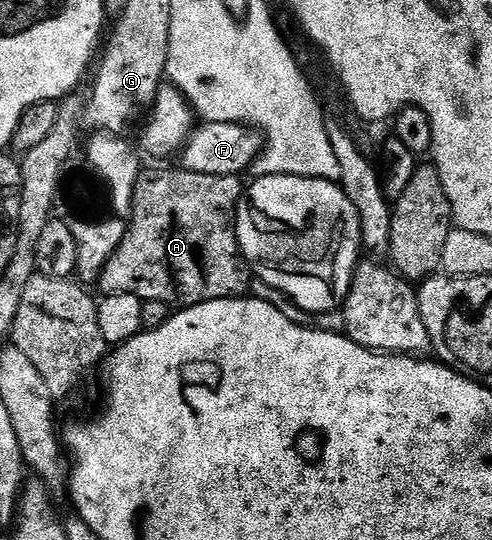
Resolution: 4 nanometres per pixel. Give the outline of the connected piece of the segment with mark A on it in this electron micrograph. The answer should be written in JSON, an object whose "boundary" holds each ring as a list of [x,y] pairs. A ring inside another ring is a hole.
{"boundary":[[[183,166],[175,167],[141,171],[126,234],[100,272],[98,288],[104,296],[134,294],[142,301],[157,300],[183,310],[215,300],[234,300],[249,291],[254,273],[236,237],[236,205],[245,190],[241,177],[194,174]]]}

